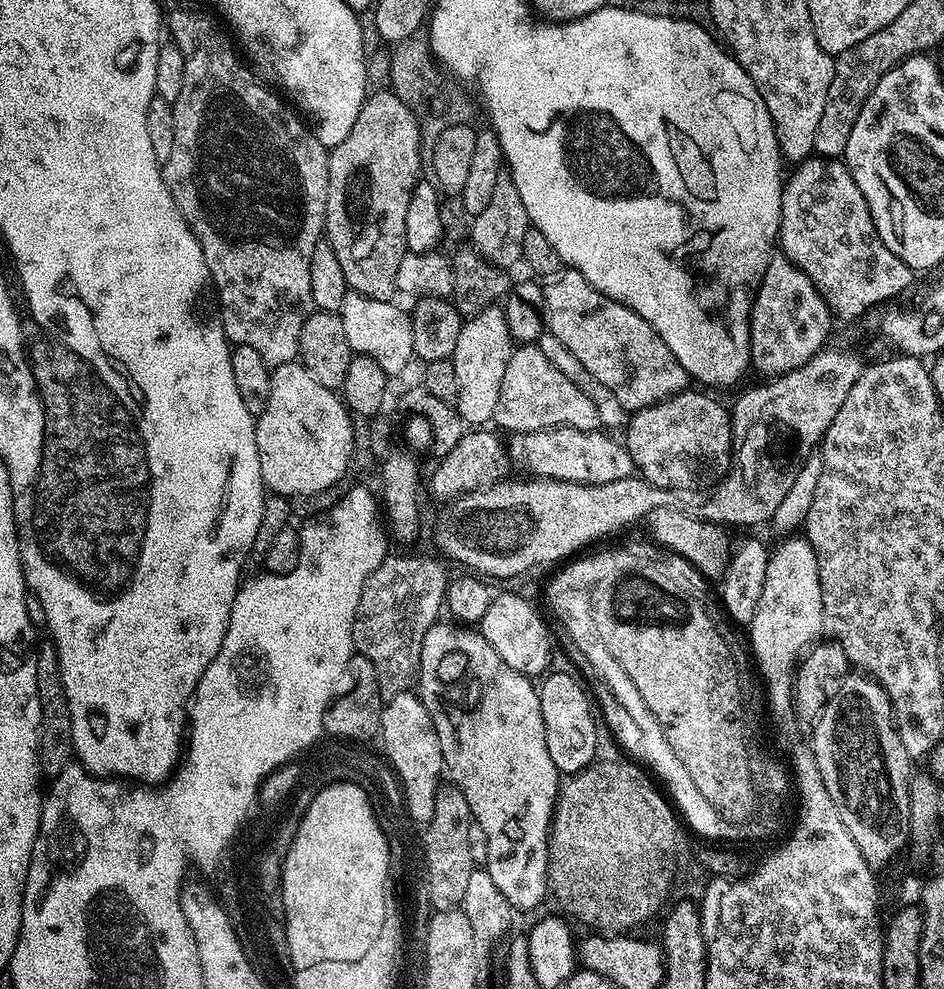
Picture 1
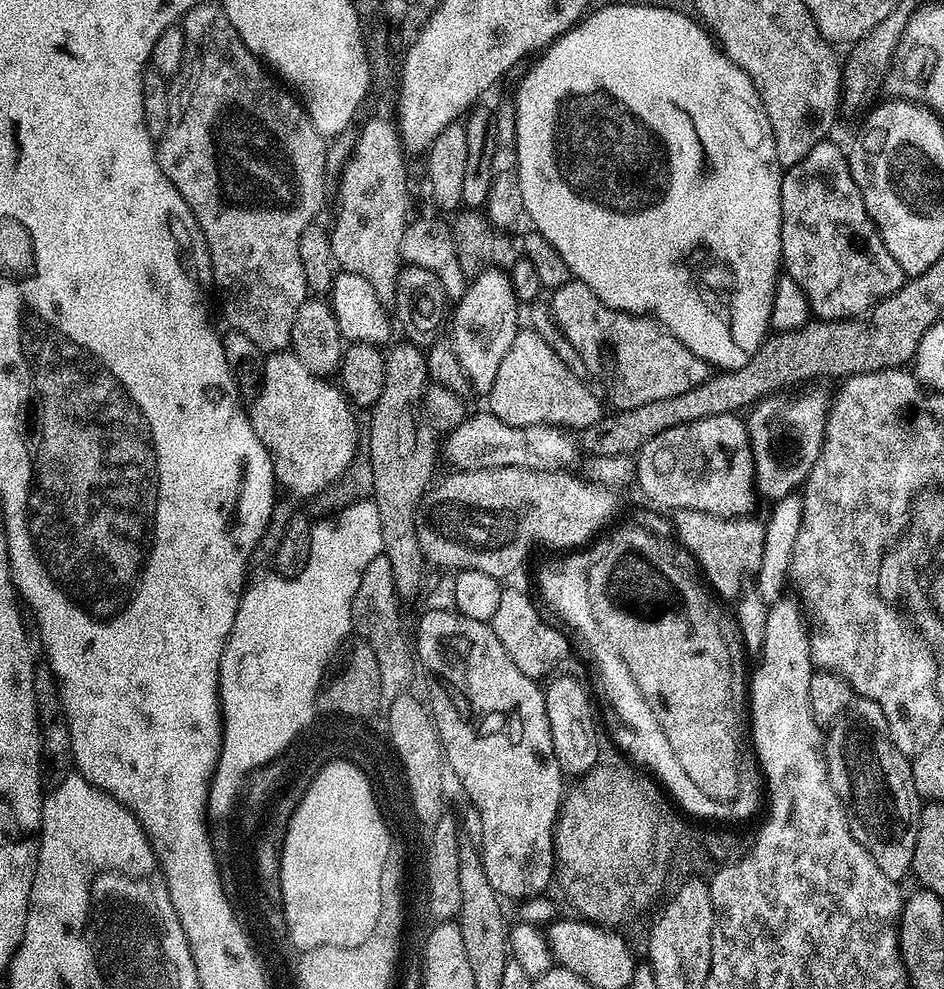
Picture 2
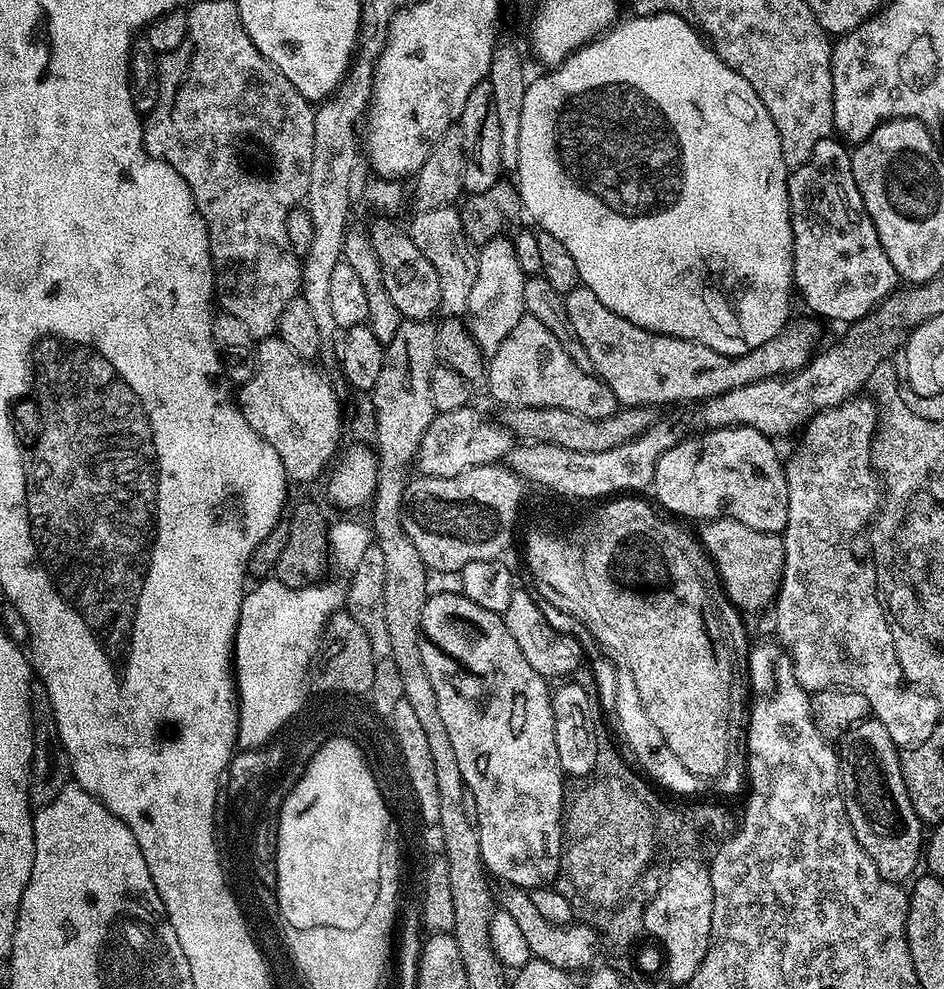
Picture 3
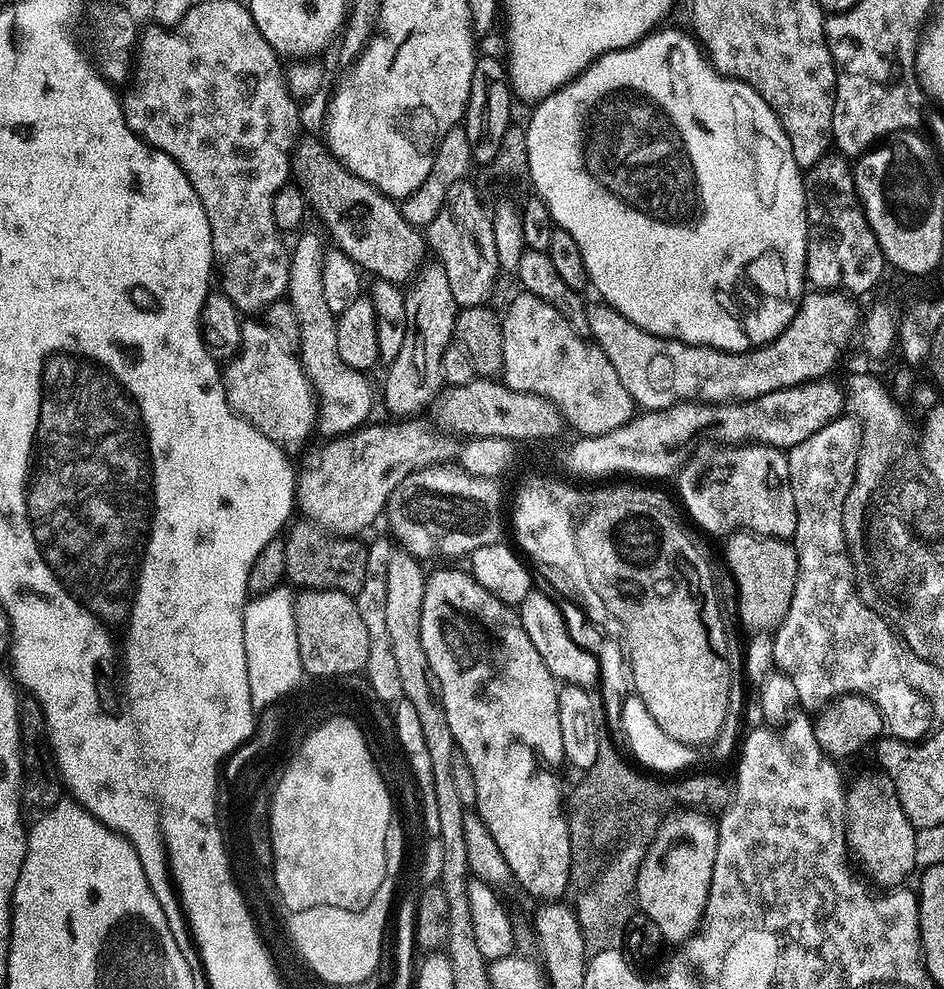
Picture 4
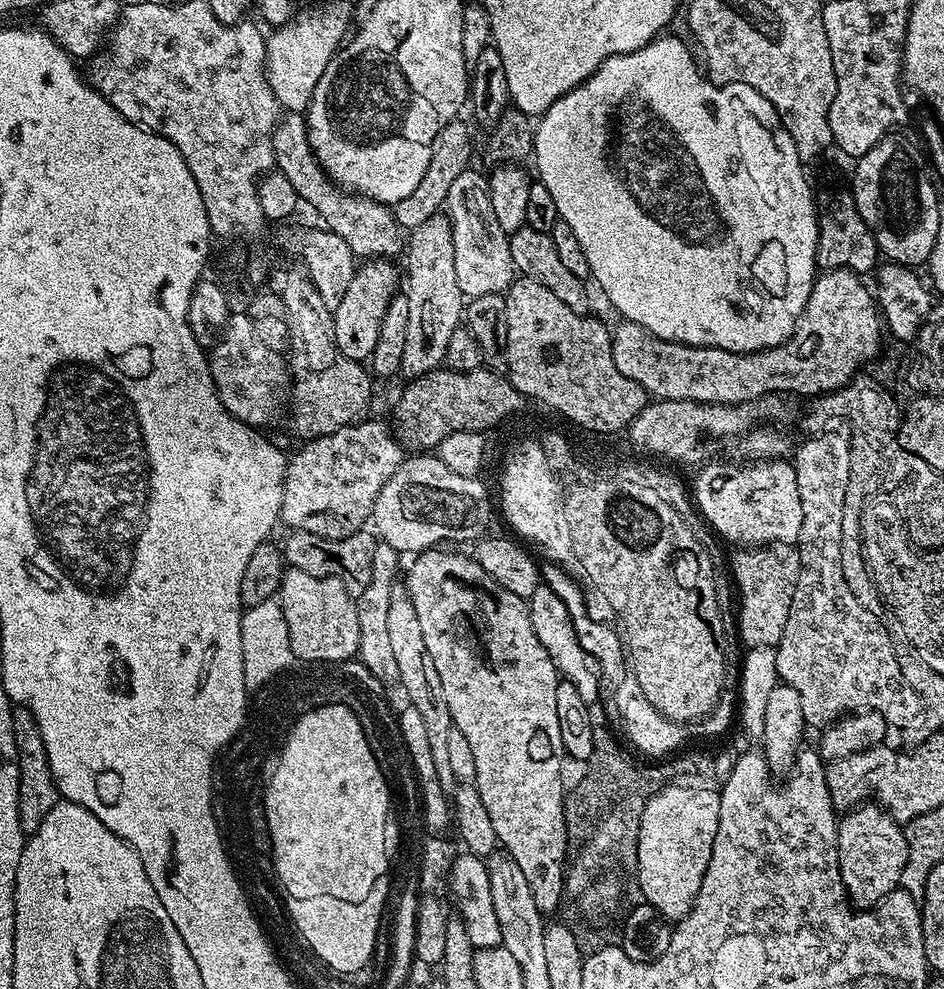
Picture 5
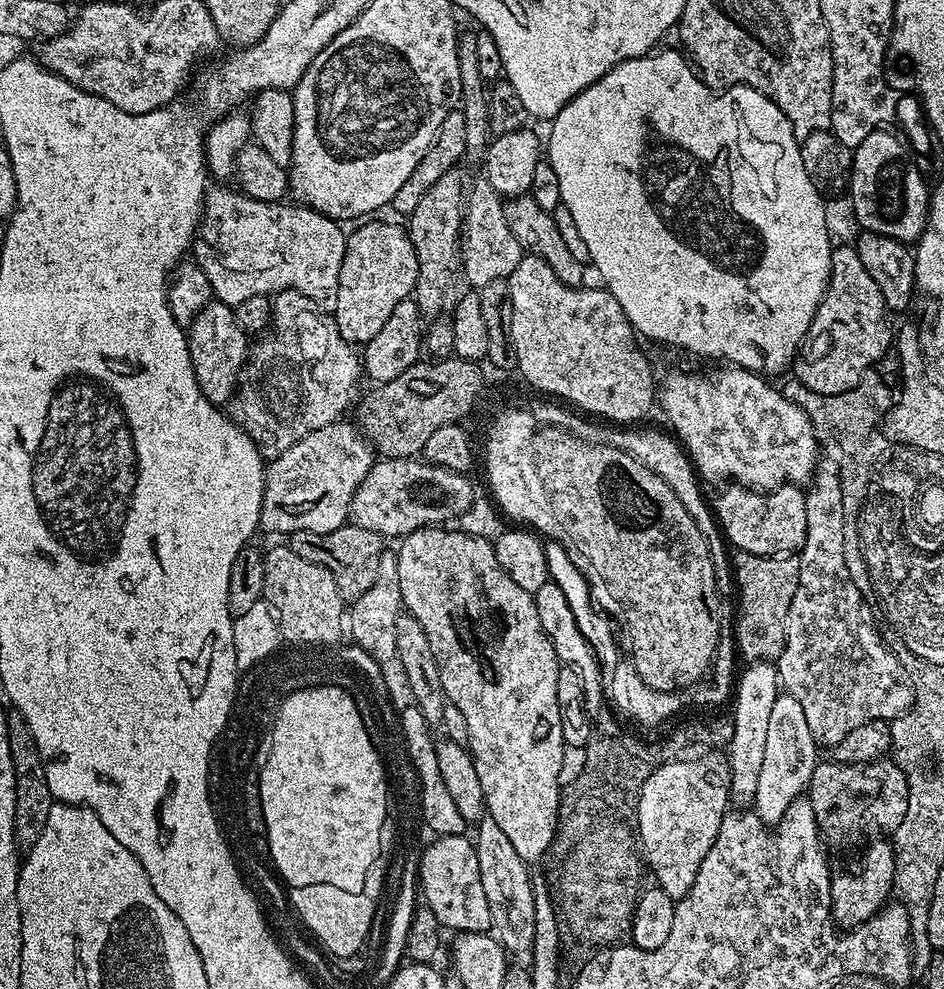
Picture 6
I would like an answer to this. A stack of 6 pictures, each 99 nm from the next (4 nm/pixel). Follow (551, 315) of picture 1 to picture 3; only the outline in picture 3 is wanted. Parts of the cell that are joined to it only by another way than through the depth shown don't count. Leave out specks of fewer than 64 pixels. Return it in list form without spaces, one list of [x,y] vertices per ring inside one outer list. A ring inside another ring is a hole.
[[[583,286],[566,293],[564,305],[569,328],[574,330],[582,346],[586,346],[586,354],[590,354],[592,372],[607,384],[621,405],[629,408],[676,404],[679,400],[703,402],[709,396],[721,396],[726,390],[750,386],[750,382],[764,380],[767,376],[787,376],[808,365],[814,355],[812,343],[820,332],[815,319],[793,319],[777,336],[770,338],[770,342],[741,356],[723,356],[718,350],[710,350],[710,346],[696,344],[693,340],[639,328],[602,306],[597,296]]]

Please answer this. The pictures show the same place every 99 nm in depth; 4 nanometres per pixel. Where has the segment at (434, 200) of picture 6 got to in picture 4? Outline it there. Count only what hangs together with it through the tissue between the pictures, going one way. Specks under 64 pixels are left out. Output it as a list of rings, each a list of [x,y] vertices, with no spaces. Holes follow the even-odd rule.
[[[429,263],[411,288],[404,298],[406,338],[402,341],[402,350],[398,350],[398,358],[387,365],[385,372],[388,373],[384,376],[384,404],[396,418],[415,417],[423,413],[420,411],[428,403],[431,405],[437,399],[442,388],[442,354],[453,343],[456,330],[458,306],[454,302],[454,294],[450,294],[446,272],[440,268],[439,263]]]

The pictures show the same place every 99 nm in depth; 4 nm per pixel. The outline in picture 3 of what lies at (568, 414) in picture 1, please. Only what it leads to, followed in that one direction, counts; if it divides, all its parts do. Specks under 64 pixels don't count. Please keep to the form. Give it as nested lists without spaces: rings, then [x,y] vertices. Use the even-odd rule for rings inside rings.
[[[525,314],[506,334],[506,342],[491,353],[486,364],[489,392],[500,406],[514,408],[557,408],[570,410],[574,414],[582,414],[591,420],[605,420],[610,414],[618,411],[616,395],[609,390],[607,384],[592,372],[583,372],[554,334],[538,322],[538,318]]]

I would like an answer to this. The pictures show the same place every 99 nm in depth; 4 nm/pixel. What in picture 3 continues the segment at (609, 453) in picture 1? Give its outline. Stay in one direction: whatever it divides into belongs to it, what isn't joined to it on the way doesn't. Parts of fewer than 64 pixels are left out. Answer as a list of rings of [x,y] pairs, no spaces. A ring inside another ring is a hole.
[[[465,406],[449,412],[437,412],[433,416],[416,451],[415,467],[421,476],[454,478],[471,468],[501,463],[505,458],[511,457],[513,447],[514,434],[499,419],[492,417],[491,420],[490,417],[475,412],[472,406]]]

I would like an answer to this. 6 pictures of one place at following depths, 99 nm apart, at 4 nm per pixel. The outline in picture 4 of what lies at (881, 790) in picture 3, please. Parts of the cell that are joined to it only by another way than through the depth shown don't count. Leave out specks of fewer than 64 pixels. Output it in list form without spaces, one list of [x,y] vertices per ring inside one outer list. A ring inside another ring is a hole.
[[[873,766],[850,780],[846,788],[846,823],[849,849],[872,875],[871,883],[884,890],[901,887],[916,868],[914,842],[918,832],[913,828],[908,812],[902,810],[898,790],[887,772]]]

